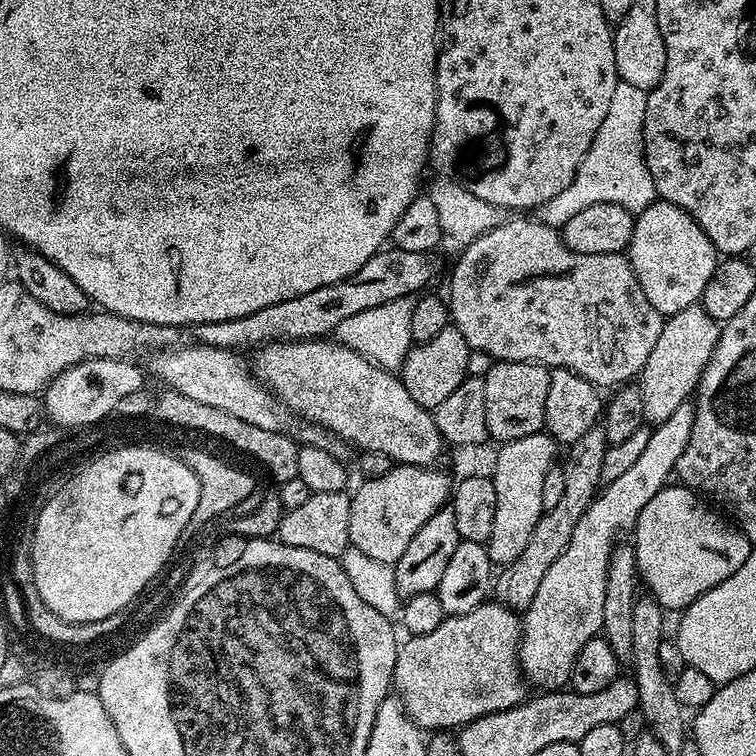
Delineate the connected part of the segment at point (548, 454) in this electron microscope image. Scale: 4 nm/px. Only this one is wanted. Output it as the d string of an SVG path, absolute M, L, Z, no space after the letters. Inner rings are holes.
M547 431L535 432L526 438L518 438L509 444L500 444L500 453L496 456L496 472L491 473L494 490L498 494L498 506L494 506L494 526L490 529L490 538L486 545L493 565L507 566L526 550L526 542L530 542L530 534L534 534L534 526L538 526L546 509L542 506L542 482L546 482L546 474L553 468L558 445Z

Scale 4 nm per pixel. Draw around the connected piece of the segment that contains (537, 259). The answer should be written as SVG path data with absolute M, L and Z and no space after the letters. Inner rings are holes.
M512 218L505 219L504 223L500 224L494 230L490 230L486 234L482 234L474 242L470 242L463 249L464 252L456 260L456 265L452 268L452 277L448 280L448 292L446 291L446 299L448 301L448 311L450 313L451 323L458 330L462 330L462 338L466 338L468 347L473 352L485 352L490 354L493 361L499 362L501 360L509 360L510 362L526 362L527 360L531 364L543 364L545 368L551 370L554 368L565 368L570 370L574 374L578 374L582 378L586 378L590 383L596 385L601 390L612 390L617 386L627 385L629 382L635 381L639 377L640 372L646 366L646 358L650 358L650 350L654 350L654 342L658 342L658 334L662 334L662 326L664 325L665 317L661 316L658 310L654 310L654 306L650 306L650 302L646 302L646 294L642 294L642 286L638 282L638 278L634 274L634 270L630 266L627 255L615 252L614 254L578 254L577 252L571 252L564 244L564 237L557 229L550 227L549 224L541 222L539 219L533 218L533 220L512 220Z

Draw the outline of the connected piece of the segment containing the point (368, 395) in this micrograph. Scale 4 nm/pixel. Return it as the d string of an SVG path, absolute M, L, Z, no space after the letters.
M332 338L314 340L281 340L255 349L250 367L257 380L276 395L289 413L304 416L307 423L317 424L327 432L345 440L360 452L386 454L396 464L417 464L423 468L435 465L436 459L446 449L446 442L434 422L429 409L418 406L399 375L389 369L378 368L367 356L358 354L353 348Z

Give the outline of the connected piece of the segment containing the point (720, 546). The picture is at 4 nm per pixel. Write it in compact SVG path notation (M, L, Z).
M672 487L658 490L658 494L654 494L646 506L642 506L634 529L639 579L643 587L645 584L649 588L645 589L652 599L657 600L665 610L679 609L680 596L687 592L703 592L706 587L704 576L711 574L712 567L719 560L726 559L731 552L743 553L746 548L744 534L735 523L729 522L715 507L705 503L693 489Z

